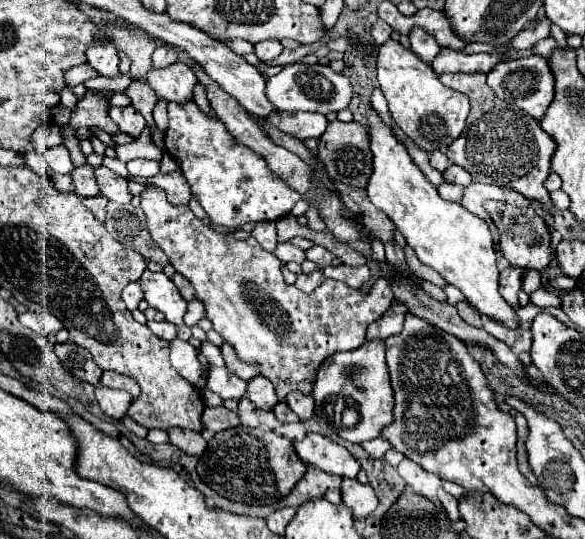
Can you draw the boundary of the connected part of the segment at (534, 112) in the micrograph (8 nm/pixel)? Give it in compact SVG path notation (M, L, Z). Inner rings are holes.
M540 55L498 63L488 73L488 87L496 93L496 97L510 101L512 105L520 107L524 113L532 115L538 121L544 117L548 105L554 99L554 77L552 77L550 69L546 67L546 59Z

